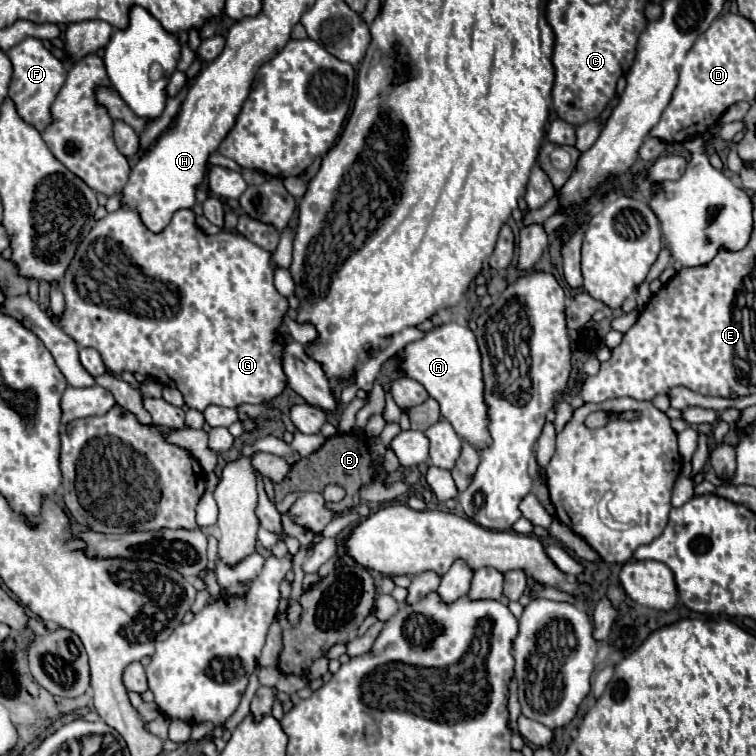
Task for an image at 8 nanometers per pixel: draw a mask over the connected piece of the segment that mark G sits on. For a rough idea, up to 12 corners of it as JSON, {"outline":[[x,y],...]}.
{"outline":[[120,206],[60,326],[190,408],[286,386],[270,254]]}

